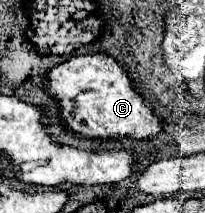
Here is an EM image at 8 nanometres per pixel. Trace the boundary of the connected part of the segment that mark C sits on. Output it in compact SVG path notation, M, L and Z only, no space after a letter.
M102 51L90 55L76 55L48 71L46 89L58 99L60 115L66 129L82 137L146 139L150 135L158 135L164 129L164 119L158 117L152 105L134 89L124 65L120 65L114 57Z

